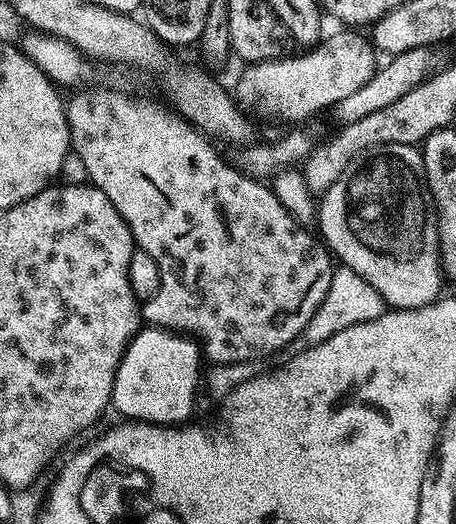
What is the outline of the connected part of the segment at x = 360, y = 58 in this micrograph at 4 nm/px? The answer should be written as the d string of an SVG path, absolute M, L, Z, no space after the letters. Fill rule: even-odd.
M354 31L342 32L346 33L319 40L313 47L302 51L299 57L283 55L273 61L247 64L234 89L232 85L238 108L255 118L258 116L267 117L270 121L302 123L298 121L306 121L309 117L316 116L321 109L337 106L347 99L348 95L360 90L360 87L368 83L370 74L376 68L376 62L370 58L371 50L367 40L365 43Z

